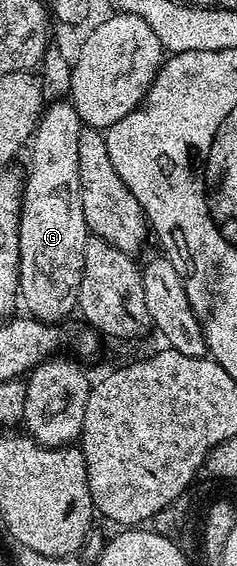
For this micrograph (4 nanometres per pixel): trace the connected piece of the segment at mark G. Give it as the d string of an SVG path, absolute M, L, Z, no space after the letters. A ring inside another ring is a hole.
M60 100L50 103L39 115L39 122L35 125L35 132L31 135L29 151L31 159L28 160L25 170L25 181L23 183L23 200L19 203L19 298L27 305L26 313L30 317L39 319L40 322L48 324L62 323L62 318L70 310L74 311L79 305L79 289L81 288L81 276L85 268L85 248L89 231L85 224L85 212L81 208L81 188L79 187L79 161L77 160L77 136L81 136L83 122L77 116L77 112L71 106L70 101Z

